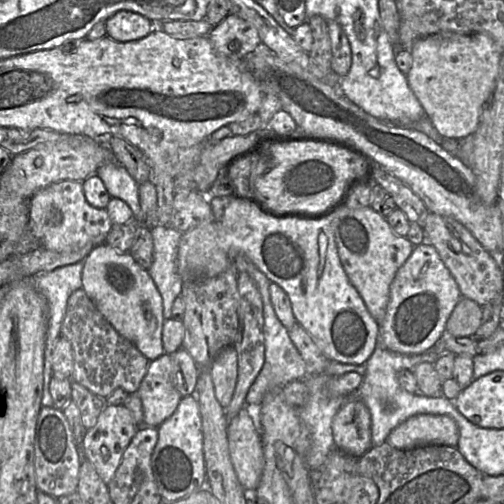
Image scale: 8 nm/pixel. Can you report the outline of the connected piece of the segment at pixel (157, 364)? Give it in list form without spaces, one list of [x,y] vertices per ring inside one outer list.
[[[170,354],[149,362],[135,393],[141,399],[146,426],[158,427],[175,412],[182,396],[173,385]]]

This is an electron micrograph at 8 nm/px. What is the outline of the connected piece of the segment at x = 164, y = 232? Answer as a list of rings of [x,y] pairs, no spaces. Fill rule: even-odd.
[[[154,226],[151,229],[153,238],[153,262],[147,270],[158,289],[163,305],[164,319],[171,318],[174,300],[180,296],[182,282],[178,274],[177,254],[182,233],[170,226]]]

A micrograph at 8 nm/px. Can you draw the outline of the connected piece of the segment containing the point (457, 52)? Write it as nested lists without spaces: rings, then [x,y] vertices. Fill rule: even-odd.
[[[440,33],[417,39],[410,48],[412,66],[406,78],[439,135],[459,142],[474,133],[495,89],[502,54],[483,33]]]

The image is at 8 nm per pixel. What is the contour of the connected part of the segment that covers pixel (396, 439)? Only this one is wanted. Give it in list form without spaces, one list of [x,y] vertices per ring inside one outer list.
[[[418,414],[395,427],[386,443],[397,449],[421,445],[448,445],[456,447],[459,430],[455,420],[447,415]]]

